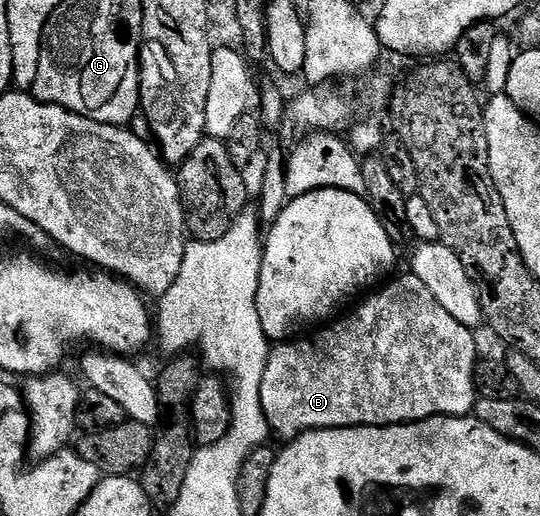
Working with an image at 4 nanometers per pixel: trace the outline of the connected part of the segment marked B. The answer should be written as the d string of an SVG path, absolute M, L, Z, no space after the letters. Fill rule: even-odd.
M413 274L381 288L374 290L379 292L371 291L371 296L343 320L335 319L329 326L319 327L315 336L306 334L301 339L279 343L271 351L264 370L262 405L271 433L282 442L318 428L387 428L389 424L415 424L433 416L469 417L473 413L474 366L480 359L475 333L456 322L432 298L432 290Z

